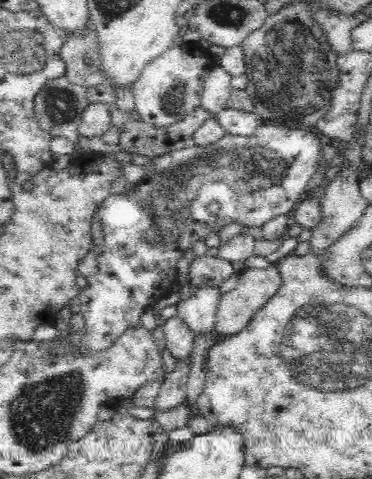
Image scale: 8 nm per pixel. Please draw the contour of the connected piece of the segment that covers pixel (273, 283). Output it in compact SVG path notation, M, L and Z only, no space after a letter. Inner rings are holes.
M273 264L269 268L239 269L237 286L222 294L215 314L215 332L219 336L229 337L244 330L259 307L263 307L282 286L282 277L279 275L279 266Z

